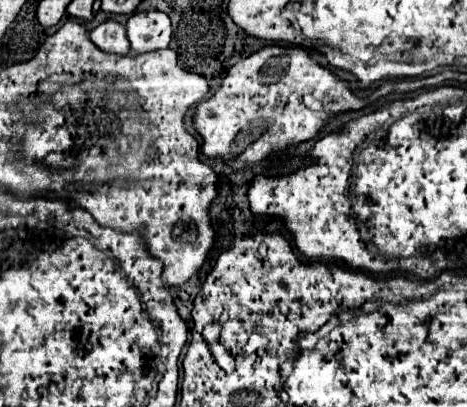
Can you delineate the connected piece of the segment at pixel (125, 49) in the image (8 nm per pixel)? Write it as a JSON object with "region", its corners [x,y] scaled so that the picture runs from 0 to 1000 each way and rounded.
{"region":[[[229,49],[229,54],[212,59],[191,84],[191,93],[221,128],[255,133],[255,138],[272,138],[276,133],[276,108],[272,108],[268,69],[259,59],[251,59],[246,49]]]}

